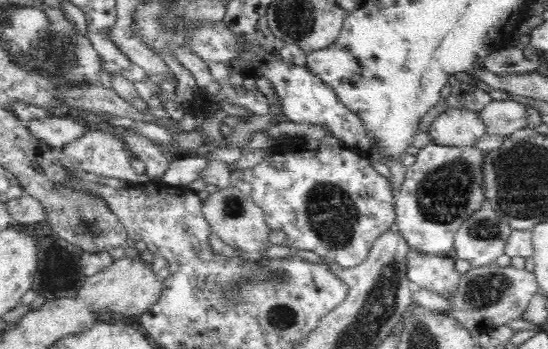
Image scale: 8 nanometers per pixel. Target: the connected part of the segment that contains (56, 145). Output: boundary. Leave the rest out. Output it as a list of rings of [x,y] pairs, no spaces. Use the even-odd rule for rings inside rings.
[[[45,116],[41,119],[30,119],[26,128],[31,137],[44,141],[54,150],[60,150],[70,141],[77,139],[87,127],[69,117]]]

